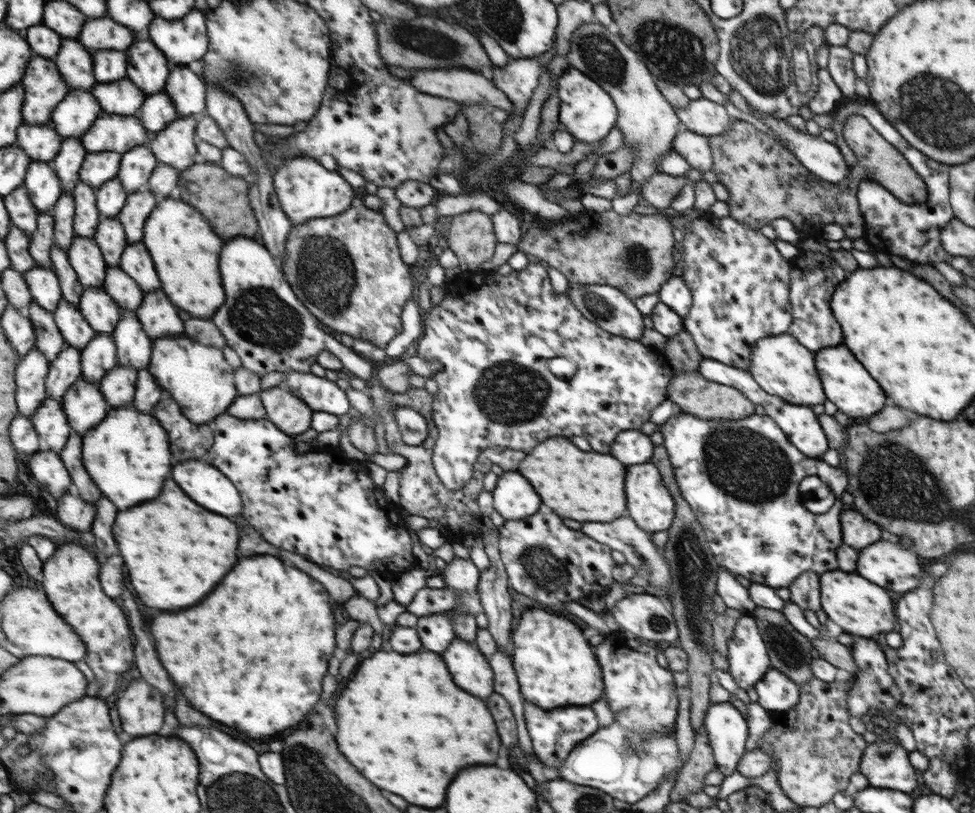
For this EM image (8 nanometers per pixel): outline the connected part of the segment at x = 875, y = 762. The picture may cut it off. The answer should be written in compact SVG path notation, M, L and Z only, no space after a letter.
M877 738L872 744L869 744L869 747L865 748L860 765L860 773L867 779L869 787L910 793L917 784L915 770L908 762L908 752L892 740L884 742Z

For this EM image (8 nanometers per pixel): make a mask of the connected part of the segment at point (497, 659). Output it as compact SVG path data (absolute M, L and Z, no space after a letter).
M497 649L497 654L489 657L489 666L493 670L493 690L499 692L507 700L507 704L509 704L515 720L517 720L519 746L525 752L529 752L531 750L531 744L529 744L529 736L527 736L525 726L523 726L523 698L519 694L519 688L517 688L517 682L515 682L515 674L513 674L511 662L509 662L509 658L507 658L507 655L503 651Z

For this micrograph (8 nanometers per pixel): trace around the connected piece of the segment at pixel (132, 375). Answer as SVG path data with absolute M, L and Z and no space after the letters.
M117 365L101 380L101 392L112 409L133 403L137 392L139 371L133 366Z

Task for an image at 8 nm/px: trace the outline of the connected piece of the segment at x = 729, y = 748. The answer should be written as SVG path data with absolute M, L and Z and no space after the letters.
M730 702L712 703L705 712L702 728L707 734L708 748L713 756L716 770L723 776L729 776L736 769L738 761L744 754L745 738L747 738L747 724L743 716L730 704Z

